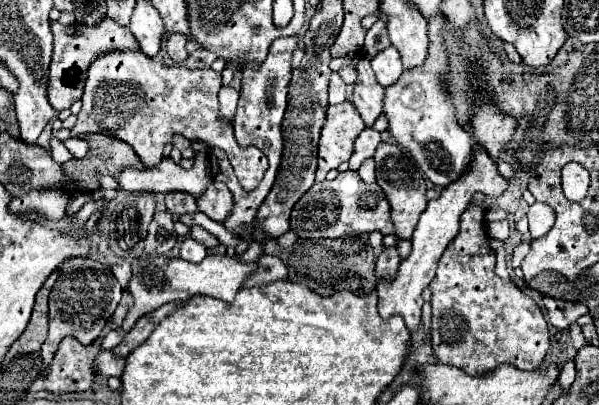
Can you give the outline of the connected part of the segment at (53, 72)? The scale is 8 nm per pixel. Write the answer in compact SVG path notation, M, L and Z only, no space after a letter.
M104 18L96 26L84 26L84 24L72 24L62 26L60 22L52 22L52 34L54 34L54 54L48 68L48 102L54 110L66 110L72 106L72 102L82 98L82 88L86 82L86 68L90 66L90 60L94 56L100 56L106 48L134 48L138 50L138 42L132 36L132 32L126 26L116 24L112 18Z

